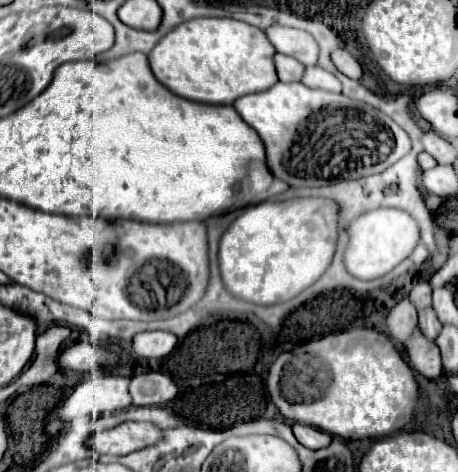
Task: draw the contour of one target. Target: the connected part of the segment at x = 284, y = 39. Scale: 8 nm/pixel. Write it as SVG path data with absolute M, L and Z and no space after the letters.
M272 26L266 30L266 36L280 54L292 56L304 66L314 66L318 62L320 50L316 40L308 32L288 26Z

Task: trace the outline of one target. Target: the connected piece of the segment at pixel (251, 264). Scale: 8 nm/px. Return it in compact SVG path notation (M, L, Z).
M290 198L248 206L220 240L224 286L254 304L278 304L296 298L330 266L340 234L340 206L328 198Z

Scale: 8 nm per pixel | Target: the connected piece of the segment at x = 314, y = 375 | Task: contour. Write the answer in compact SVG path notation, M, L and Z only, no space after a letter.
M352 328L284 352L270 366L268 390L280 414L328 434L358 440L382 438L404 428L418 402L418 382L384 332Z

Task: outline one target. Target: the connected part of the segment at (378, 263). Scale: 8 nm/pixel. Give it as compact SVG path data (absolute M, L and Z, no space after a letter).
M380 208L362 214L350 224L350 242L344 254L346 268L352 276L360 280L376 280L394 270L402 260L406 260L420 240L418 222L402 210Z

